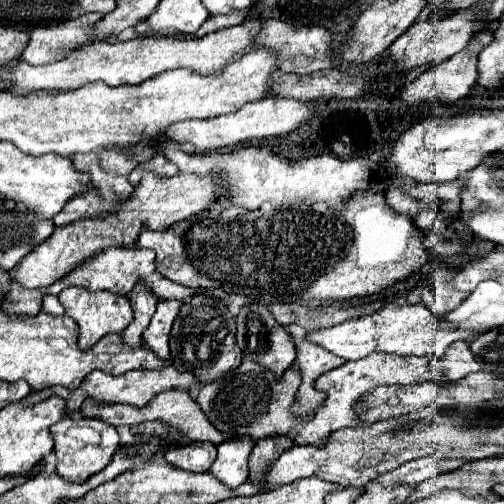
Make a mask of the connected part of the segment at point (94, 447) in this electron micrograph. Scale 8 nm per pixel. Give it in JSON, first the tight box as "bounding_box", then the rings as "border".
{"bounding_box":[50,417,120,483],"border":[[[98,417],[62,419],[50,431],[54,437],[54,449],[58,455],[56,471],[72,483],[84,483],[88,479],[88,475],[102,471],[120,447],[120,435],[118,435],[116,427],[106,423],[104,419],[98,419]]]}

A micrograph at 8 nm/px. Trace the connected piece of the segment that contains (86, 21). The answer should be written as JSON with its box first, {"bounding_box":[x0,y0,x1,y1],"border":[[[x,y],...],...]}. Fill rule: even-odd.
{"bounding_box":[22,13,102,65],"border":[[[88,13],[52,27],[30,31],[30,41],[22,51],[22,59],[32,65],[46,65],[54,59],[62,59],[66,53],[94,37],[94,23],[98,19],[102,19],[102,15]]]}

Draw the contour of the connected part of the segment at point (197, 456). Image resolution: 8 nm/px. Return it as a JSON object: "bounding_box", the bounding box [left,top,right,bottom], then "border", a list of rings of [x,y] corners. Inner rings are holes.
{"bounding_box":[164,443,216,473],"border":[[[188,443],[184,447],[170,447],[164,453],[166,461],[174,467],[180,467],[184,471],[192,471],[192,473],[200,473],[200,471],[208,471],[210,465],[214,463],[216,457],[216,445],[214,443]],[[194,461],[206,461],[206,465],[192,465]]]}

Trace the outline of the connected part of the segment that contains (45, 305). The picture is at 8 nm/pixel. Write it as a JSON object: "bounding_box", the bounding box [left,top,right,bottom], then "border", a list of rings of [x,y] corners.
{"bounding_box":[41,294,65,316],"border":[[[46,294],[43,297],[41,311],[58,316],[65,314],[65,309],[58,300],[58,297],[52,294]]]}

